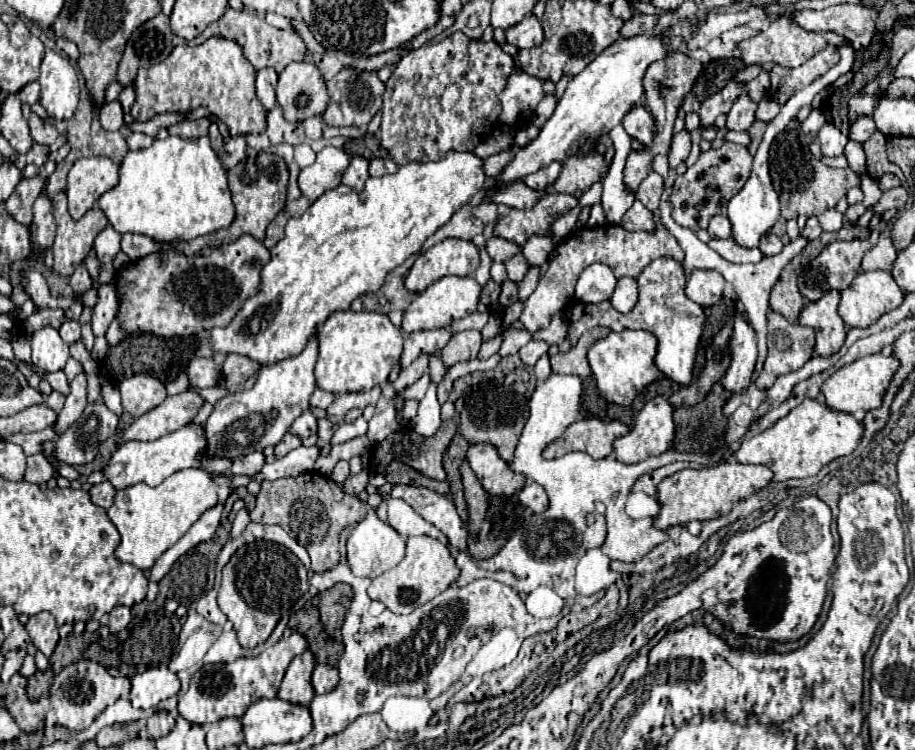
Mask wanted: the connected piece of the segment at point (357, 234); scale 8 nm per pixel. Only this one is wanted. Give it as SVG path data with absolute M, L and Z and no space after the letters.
M450 152L448 158L438 162L410 162L392 176L368 178L360 194L344 184L324 192L300 218L288 220L286 236L270 250L272 258L262 268L258 294L242 304L228 326L210 330L214 356L240 354L262 366L272 366L298 356L316 334L316 328L322 326L334 310L350 310L350 304L356 298L378 292L386 274L400 266L408 256L420 252L424 240L482 190L484 180L480 158L472 152Z

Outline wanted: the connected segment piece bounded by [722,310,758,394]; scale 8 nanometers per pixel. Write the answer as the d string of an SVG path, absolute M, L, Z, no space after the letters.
M738 310L734 312L734 332L730 338L730 352L732 352L732 362L724 374L722 386L728 392L738 394L748 388L748 382L758 358L754 328L746 320L746 316Z

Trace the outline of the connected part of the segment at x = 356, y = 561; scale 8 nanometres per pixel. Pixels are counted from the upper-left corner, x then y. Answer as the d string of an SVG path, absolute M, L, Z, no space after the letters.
M370 510L368 516L356 524L352 530L348 542L346 542L346 552L348 552L348 566L356 576L368 576L376 578L382 572L394 568L404 556L404 538L386 522L380 522L376 512Z

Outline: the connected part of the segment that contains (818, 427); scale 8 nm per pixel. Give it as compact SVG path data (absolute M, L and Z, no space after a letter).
M804 400L780 418L772 428L756 434L740 444L734 452L740 464L762 464L774 472L772 482L784 482L790 478L816 476L822 466L834 458L852 454L862 438L862 422L850 414L834 412L820 400Z

